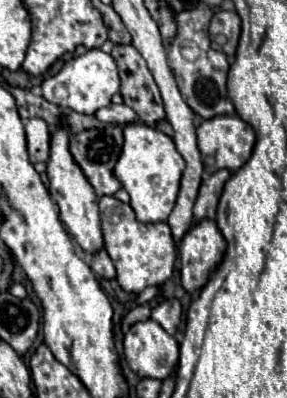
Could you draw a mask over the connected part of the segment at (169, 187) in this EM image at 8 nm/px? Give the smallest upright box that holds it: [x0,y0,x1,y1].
[114,123,186,223]

